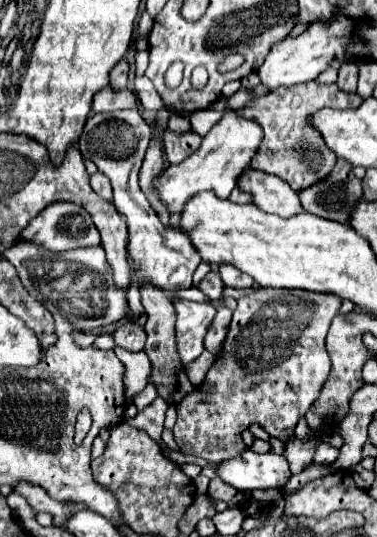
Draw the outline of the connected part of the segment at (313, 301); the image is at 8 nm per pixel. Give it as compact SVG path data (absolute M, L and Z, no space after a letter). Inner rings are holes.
M257 289L255 293L241 297L237 309L233 311L229 333L223 343L223 353L209 369L203 385L195 389L193 397L185 397L177 405L177 425L173 429L173 435L179 435L179 439L183 439L177 441L179 449L209 463L223 463L225 459L233 459L247 449L247 445L241 441L241 431L251 423L259 423L273 437L289 441L293 437L295 425L305 417L313 401L317 401L321 385L329 377L331 361L325 351L325 335L331 319L339 313L339 307L341 299L337 299L337 295L301 289L291 289L287 293L279 289ZM269 301L281 301L283 311L279 311L279 315L263 315L263 303Z

